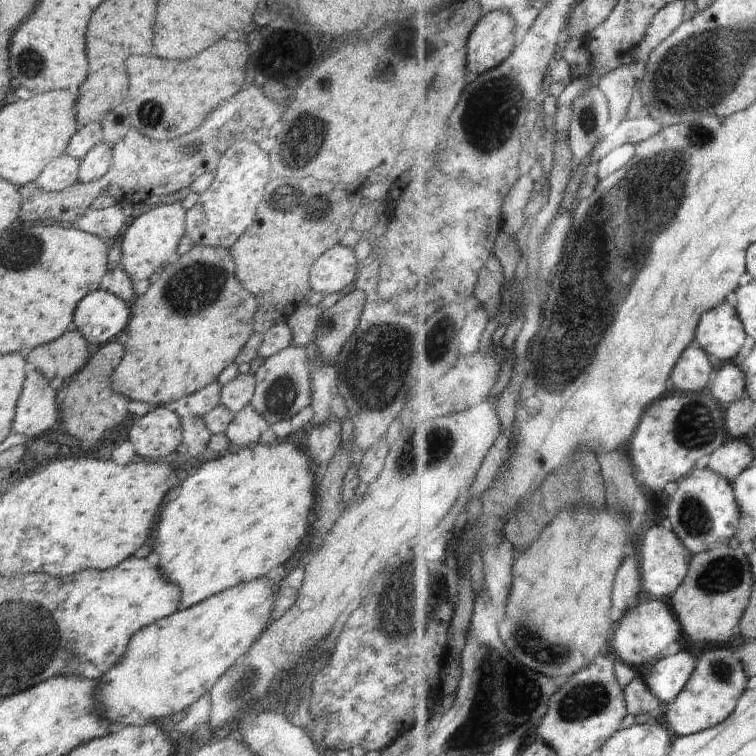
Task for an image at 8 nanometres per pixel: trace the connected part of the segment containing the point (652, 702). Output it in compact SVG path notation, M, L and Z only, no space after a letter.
M634 680L626 688L626 698L628 698L628 710L631 718L642 712L646 716L651 716L651 721L663 720L664 703L646 686L644 680Z

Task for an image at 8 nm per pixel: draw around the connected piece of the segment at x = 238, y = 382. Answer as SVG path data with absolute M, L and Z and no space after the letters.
M250 373L240 374L222 386L221 404L235 415L240 410L244 410L245 406L251 404L255 388L255 375Z

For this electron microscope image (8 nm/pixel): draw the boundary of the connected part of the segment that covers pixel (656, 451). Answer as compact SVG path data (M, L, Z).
M710 391L704 393L688 393L680 396L670 396L670 398L662 398L662 402L654 402L654 406L650 406L650 410L646 410L646 418L642 420L642 426L638 430L638 434L632 440L632 464L634 468L642 474L642 480L648 488L662 492L666 488L666 484L676 482L680 478L684 478L690 470L694 472L696 464L700 458L714 454L720 449L729 438L732 432L727 426L727 407L720 403Z

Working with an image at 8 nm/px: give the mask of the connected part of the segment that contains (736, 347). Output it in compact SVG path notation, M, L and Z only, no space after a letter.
M726 302L702 318L697 336L696 344L704 348L710 358L723 365L740 359L740 352L750 334L738 314L737 306Z

